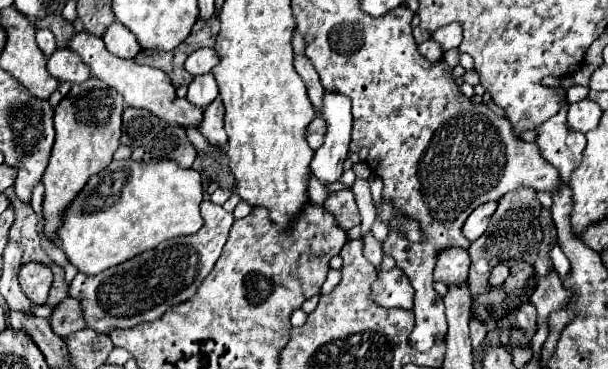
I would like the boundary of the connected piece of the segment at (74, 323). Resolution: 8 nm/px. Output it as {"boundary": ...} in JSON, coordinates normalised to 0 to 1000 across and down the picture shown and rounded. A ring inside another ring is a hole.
{"boundary":[[[110,805],[104,810],[84,848],[84,886],[87,897],[97,908],[97,913],[110,913],[123,897],[133,897],[140,892],[140,870],[137,870],[137,854],[133,854],[133,837],[130,837],[130,816],[120,810],[120,805]]]}

